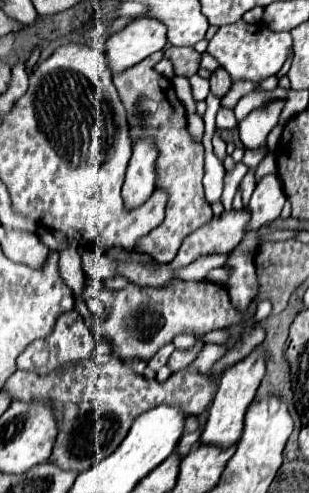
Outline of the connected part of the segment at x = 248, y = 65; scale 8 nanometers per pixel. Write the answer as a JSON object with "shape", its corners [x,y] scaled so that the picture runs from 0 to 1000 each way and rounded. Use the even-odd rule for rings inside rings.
{"shape":[[[786,41],[722,53],[702,61],[702,69],[683,77],[670,105],[741,146],[748,162],[812,162],[812,166],[845,166],[871,154],[890,154],[922,122],[942,110],[942,69],[935,65],[883,65],[858,49],[799,49]]]}

